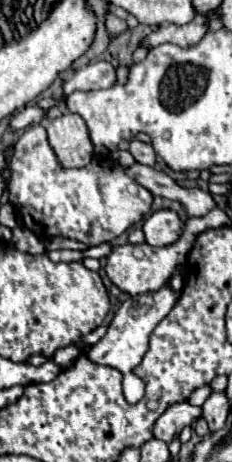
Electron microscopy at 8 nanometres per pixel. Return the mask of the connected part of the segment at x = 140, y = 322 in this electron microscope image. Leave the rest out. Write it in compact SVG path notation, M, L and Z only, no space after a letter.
M168 285L162 287L156 293L144 293L142 297L130 297L130 299L126 299L120 305L118 313L114 315L114 319L110 321L106 335L98 343L94 343L88 351L82 353L92 363L114 367L114 369L118 369L123 374L123 392L128 403L137 403L144 397L145 384L143 382L143 388L134 388L140 382L139 379L134 379L135 377L133 376L135 375L132 374L132 371L134 371L134 367L140 365L142 357L148 351L148 337L150 337L152 329L170 313L170 309L176 305L176 301L178 301L178 293L172 291Z

